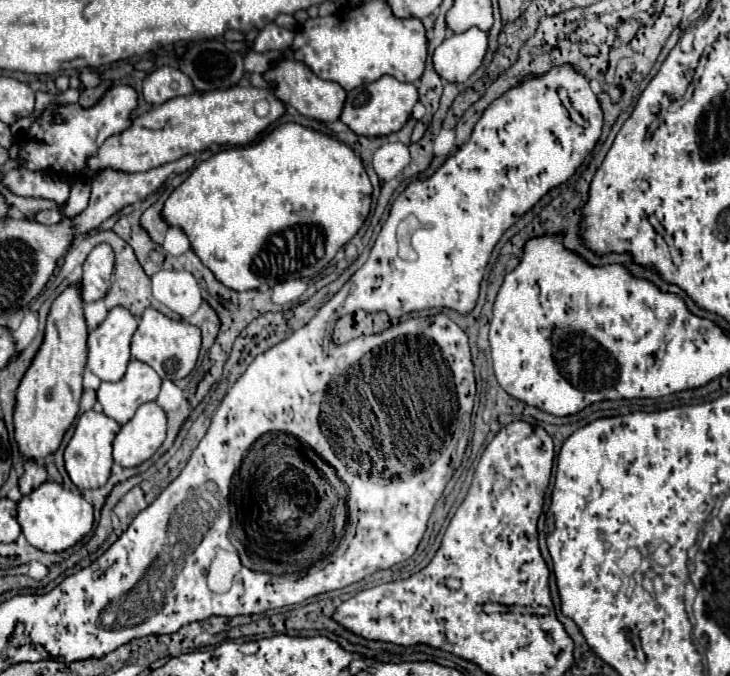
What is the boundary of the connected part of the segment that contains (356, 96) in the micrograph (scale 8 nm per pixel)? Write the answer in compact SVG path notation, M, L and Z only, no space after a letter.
M384 75L378 81L356 87L348 93L348 99L346 99L344 111L340 115L340 121L344 121L358 135L366 135L366 137L390 135L390 133L400 131L406 125L416 101L418 101L416 85L402 83L396 77Z

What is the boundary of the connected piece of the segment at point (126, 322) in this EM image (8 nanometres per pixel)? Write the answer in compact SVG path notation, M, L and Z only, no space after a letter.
M114 307L106 321L88 335L88 369L102 381L120 381L130 363L130 339L138 329L136 317Z

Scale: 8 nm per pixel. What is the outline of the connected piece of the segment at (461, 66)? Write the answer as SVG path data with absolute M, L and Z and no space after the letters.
M476 27L446 39L434 51L434 67L438 75L452 83L466 81L484 61L488 51L488 33Z

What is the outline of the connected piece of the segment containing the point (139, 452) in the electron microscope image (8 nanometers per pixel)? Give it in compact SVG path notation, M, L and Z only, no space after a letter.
M144 403L116 435L114 461L122 467L138 467L160 449L164 437L166 413L158 403Z

